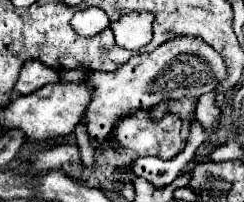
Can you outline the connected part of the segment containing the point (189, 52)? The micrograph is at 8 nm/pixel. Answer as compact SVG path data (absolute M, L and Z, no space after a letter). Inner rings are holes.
M186 36L168 40L150 54L136 54L126 64L116 68L114 72L90 72L84 80L92 86L92 100L82 116L82 122L86 126L86 134L88 134L90 142L102 142L102 140L106 140L106 136L112 132L112 128L124 116L130 116L138 110L152 108L154 104L158 104L162 100L170 100L170 98L184 98L184 96L198 98L206 92L212 92L216 88L216 84L220 80L224 80L224 76L226 76L226 66L224 66L222 56L212 46L204 44L200 38L186 38Z

